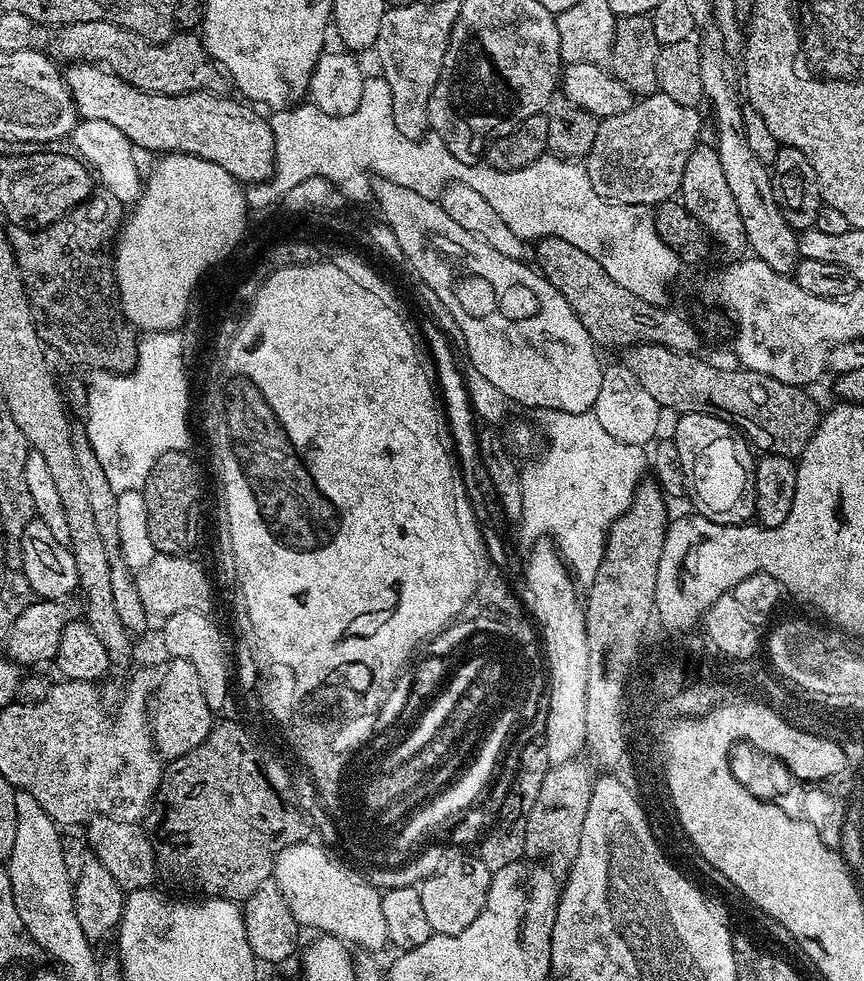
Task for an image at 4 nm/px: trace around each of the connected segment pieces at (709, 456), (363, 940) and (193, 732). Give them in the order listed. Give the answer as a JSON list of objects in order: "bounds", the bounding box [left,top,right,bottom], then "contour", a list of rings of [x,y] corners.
[{"bounds":[674,412,757,524],"contour":[[[681,412],[675,417],[674,439],[678,446],[678,458],[682,462],[687,499],[692,499],[695,515],[710,518],[719,524],[747,524],[756,515],[754,506],[754,474],[757,457],[744,433],[722,418],[705,412]]]},{"bounds":[274,843,388,954],"contour":[[[308,843],[287,844],[276,856],[274,879],[286,898],[286,906],[290,906],[290,914],[297,925],[304,927],[305,924],[308,928],[317,928],[315,930],[317,933],[336,936],[349,946],[357,944],[365,953],[376,954],[380,947],[388,944],[386,917],[382,914],[380,901],[381,889],[376,884],[367,884],[362,878],[335,875],[333,869],[337,863],[337,857],[327,856],[318,845]]]},{"bounds":[150,660,214,762],"contour":[[[168,660],[166,666],[168,669],[165,670],[164,677],[158,680],[160,697],[157,700],[155,697],[150,708],[150,727],[156,751],[165,761],[171,762],[182,754],[194,750],[194,746],[198,746],[207,738],[214,723],[214,714],[206,704],[206,694],[202,694],[202,681],[198,678],[198,670],[194,670],[194,666],[190,666],[190,662],[185,660]]]}]

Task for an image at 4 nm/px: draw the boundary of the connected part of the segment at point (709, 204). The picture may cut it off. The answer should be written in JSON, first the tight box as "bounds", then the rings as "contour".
{"bounds":[678,143,748,258],"contour":[[[697,143],[690,158],[686,158],[686,170],[682,170],[678,199],[684,209],[704,227],[711,243],[736,258],[743,253],[740,251],[748,248],[742,214],[738,214],[738,202],[734,202],[734,194],[730,194],[730,186],[726,183],[726,174],[722,174],[722,162],[715,147],[711,143],[704,143]]]}

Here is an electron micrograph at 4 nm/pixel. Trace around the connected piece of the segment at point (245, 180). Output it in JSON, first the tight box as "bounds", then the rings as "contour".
{"bounds":[64,62,276,186],"contour":[[[76,62],[69,68],[72,69],[64,72],[64,81],[72,91],[72,100],[76,104],[79,119],[110,122],[118,126],[118,130],[122,130],[122,134],[126,134],[126,138],[130,138],[130,142],[137,149],[145,148],[148,152],[156,152],[155,154],[191,152],[198,158],[222,166],[226,174],[230,174],[244,186],[265,183],[271,180],[272,173],[276,171],[276,146],[269,117],[263,111],[255,112],[252,109],[255,107],[243,99],[231,100],[228,96],[215,96],[212,90],[184,92],[181,96],[164,96],[160,92],[143,92],[133,88],[108,69],[101,68],[99,64]]]}

